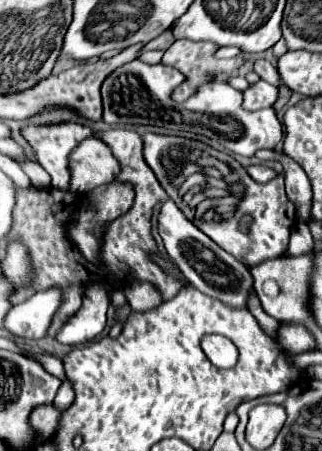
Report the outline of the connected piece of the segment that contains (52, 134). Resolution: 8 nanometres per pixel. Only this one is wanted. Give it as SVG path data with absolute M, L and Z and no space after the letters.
M59 124L59 126L27 126L23 136L33 146L39 164L49 172L51 186L59 190L69 188L69 154L71 150L91 136L87 126Z

